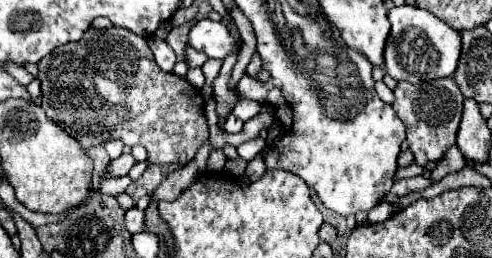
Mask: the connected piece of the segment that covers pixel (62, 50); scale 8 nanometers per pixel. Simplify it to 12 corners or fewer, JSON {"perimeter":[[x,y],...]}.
{"perimeter":[[91,27],[37,65],[83,149],[189,163],[205,101],[147,39]]}

